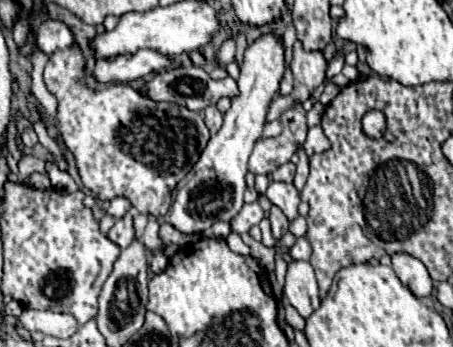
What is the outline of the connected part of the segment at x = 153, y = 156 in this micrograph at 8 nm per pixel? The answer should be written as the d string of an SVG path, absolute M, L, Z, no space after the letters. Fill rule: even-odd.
M78 44L56 50L46 68L44 84L58 100L58 126L66 148L76 158L82 184L98 198L124 196L140 214L162 218L172 204L174 186L198 162L198 150L210 140L202 112L170 102L154 102L128 84L90 90L84 84L86 58Z

